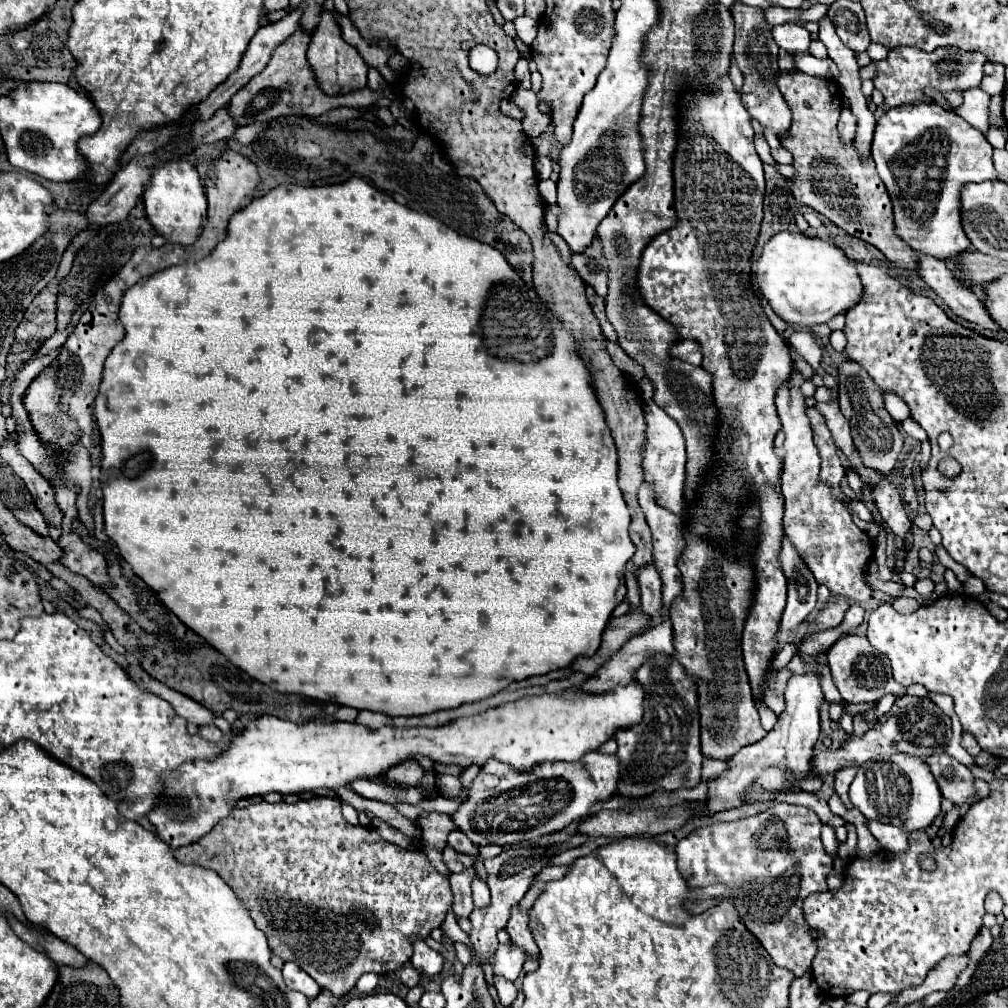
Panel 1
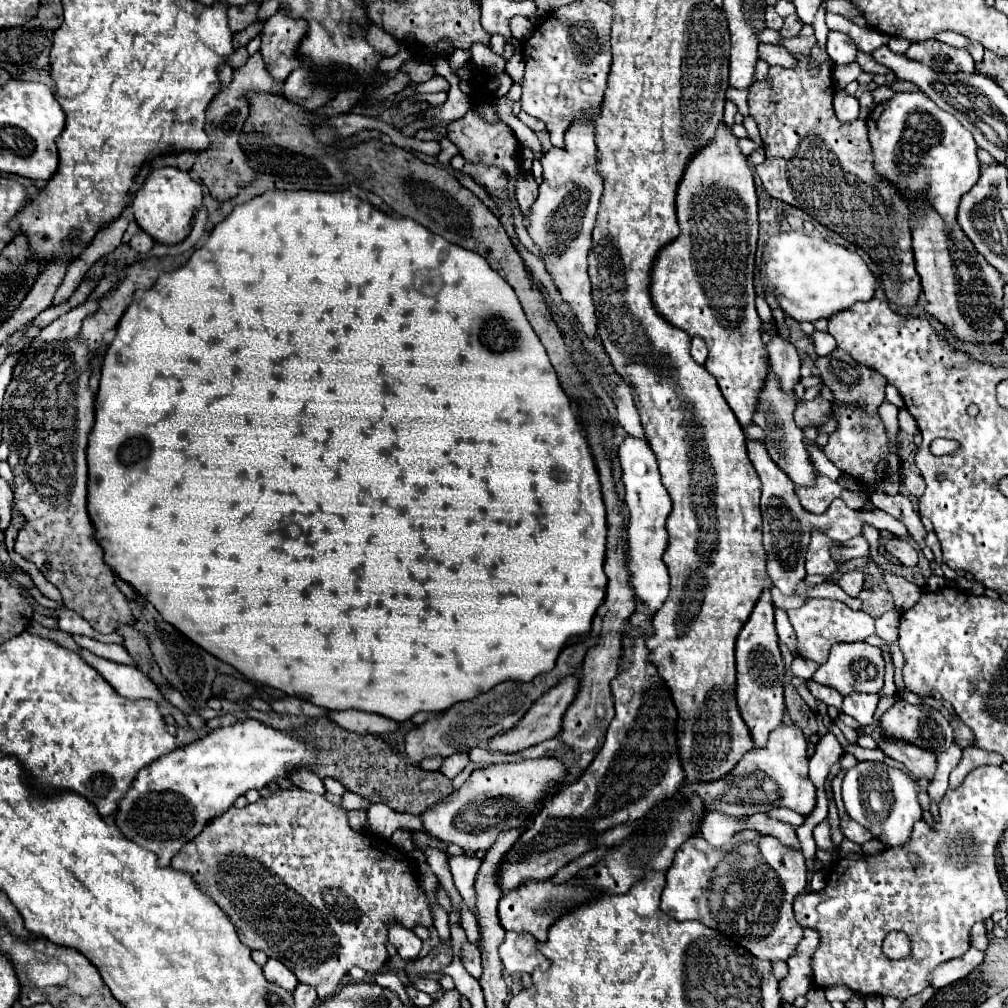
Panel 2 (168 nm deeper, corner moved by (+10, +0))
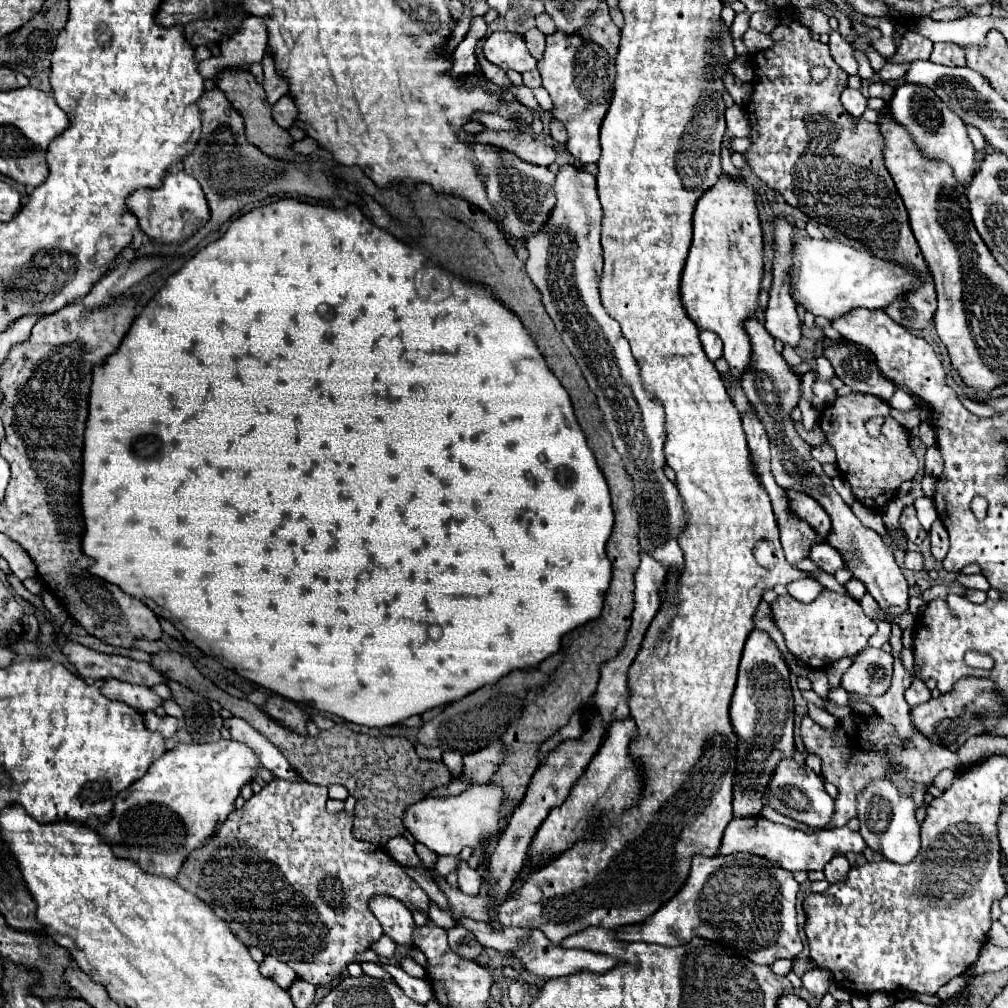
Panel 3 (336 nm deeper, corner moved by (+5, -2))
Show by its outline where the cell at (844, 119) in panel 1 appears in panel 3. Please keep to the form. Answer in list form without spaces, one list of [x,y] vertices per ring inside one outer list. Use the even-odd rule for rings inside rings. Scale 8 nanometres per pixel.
[[[845,88],[843,94],[841,94],[841,104],[843,104],[843,108],[845,108],[851,116],[859,118],[859,116],[865,112],[865,108],[867,108],[867,98],[865,98],[859,90]]]

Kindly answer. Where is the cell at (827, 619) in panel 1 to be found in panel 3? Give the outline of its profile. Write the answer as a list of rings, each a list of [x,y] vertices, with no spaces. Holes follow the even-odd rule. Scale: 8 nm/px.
[[[823,590],[811,604],[797,602],[791,596],[779,596],[777,604],[771,606],[771,612],[779,630],[785,634],[787,648],[809,668],[827,668],[839,658],[865,650],[869,638],[877,632],[877,624],[865,616],[853,598],[831,590]]]

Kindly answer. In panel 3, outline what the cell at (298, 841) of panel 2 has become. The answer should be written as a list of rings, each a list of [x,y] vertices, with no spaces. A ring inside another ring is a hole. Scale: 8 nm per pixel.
[[[275,778],[259,794],[253,794],[245,802],[245,806],[241,810],[233,810],[227,816],[227,820],[221,824],[217,834],[205,846],[201,846],[201,848],[197,848],[197,850],[193,850],[189,854],[189,858],[183,862],[183,866],[179,870],[179,878],[175,878],[179,882],[179,886],[183,886],[185,890],[193,892],[201,900],[205,900],[213,908],[213,912],[229,924],[229,928],[233,930],[237,940],[241,940],[245,946],[261,948],[263,954],[267,954],[267,956],[279,958],[281,962],[291,966],[301,980],[307,980],[307,982],[311,982],[315,986],[325,986],[325,984],[333,982],[335,978],[339,978],[339,974],[343,970],[347,970],[347,966],[351,962],[355,962],[357,954],[367,952],[371,948],[371,944],[377,942],[383,936],[381,924],[377,922],[377,918],[369,910],[369,900],[371,898],[375,898],[375,896],[391,896],[391,898],[403,902],[411,912],[423,912],[423,914],[429,912],[429,898],[417,886],[417,882],[407,874],[405,866],[395,862],[383,848],[377,848],[375,844],[357,840],[353,836],[353,832],[351,832],[353,830],[353,814],[347,812],[347,810],[331,814],[331,812],[327,812],[325,802],[327,802],[327,788],[325,786],[317,786],[317,784],[309,784],[309,782],[289,782],[289,780]]]

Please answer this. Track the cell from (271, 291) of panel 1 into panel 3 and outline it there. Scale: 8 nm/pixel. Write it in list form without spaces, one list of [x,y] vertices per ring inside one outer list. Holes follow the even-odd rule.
[[[293,198],[275,200],[271,204],[265,204],[235,218],[219,240],[201,248],[191,260],[185,262],[185,266],[179,272],[167,278],[165,286],[147,302],[141,316],[135,318],[135,322],[131,324],[129,332],[121,342],[121,348],[113,356],[109,356],[105,368],[99,368],[95,372],[89,394],[89,418],[85,428],[83,482],[81,482],[81,510],[85,516],[83,552],[87,552],[87,556],[95,560],[89,572],[101,576],[111,584],[121,586],[125,592],[139,598],[157,616],[169,620],[191,644],[195,644],[207,656],[219,660],[225,668],[231,668],[243,678],[271,692],[277,692],[297,704],[313,702],[313,708],[317,708],[319,712],[335,714],[347,722],[363,724],[369,728],[399,724],[415,714],[423,714],[431,708],[461,700],[483,686],[497,684],[511,670],[539,666],[545,658],[557,654],[561,638],[567,632],[587,624],[591,618],[599,618],[603,598],[611,580],[611,562],[605,556],[605,542],[611,536],[613,526],[611,498],[605,478],[597,468],[595,456],[585,442],[585,434],[581,432],[575,420],[569,394],[565,392],[557,376],[553,376],[535,338],[523,326],[519,316],[515,312],[509,312],[509,308],[483,284],[461,280],[449,272],[451,294],[447,296],[447,300],[443,302],[421,300],[415,292],[413,276],[419,268],[425,268],[426,264],[427,259],[417,248],[401,242],[387,230],[377,228],[355,204],[349,204],[345,208],[331,208],[331,206],[313,206]]]

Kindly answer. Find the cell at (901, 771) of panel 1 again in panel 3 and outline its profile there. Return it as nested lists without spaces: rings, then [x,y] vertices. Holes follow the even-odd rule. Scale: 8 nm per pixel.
[[[871,780],[857,794],[857,818],[861,822],[859,832],[869,848],[881,852],[887,860],[897,864],[909,864],[917,858],[921,850],[921,838],[919,822],[915,818],[915,802],[913,796],[899,792],[891,780]]]

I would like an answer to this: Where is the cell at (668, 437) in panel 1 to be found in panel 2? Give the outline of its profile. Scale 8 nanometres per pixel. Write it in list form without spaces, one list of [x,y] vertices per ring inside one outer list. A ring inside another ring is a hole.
[[[626,436],[626,440],[620,444],[620,466],[622,466],[622,480],[626,484],[626,508],[628,508],[628,572],[632,574],[632,590],[636,596],[636,602],[648,606],[652,614],[664,604],[664,598],[668,598],[668,570],[662,562],[662,554],[666,550],[668,532],[666,532],[666,518],[672,510],[672,500],[662,486],[658,462],[652,452],[652,448],[638,438]]]

